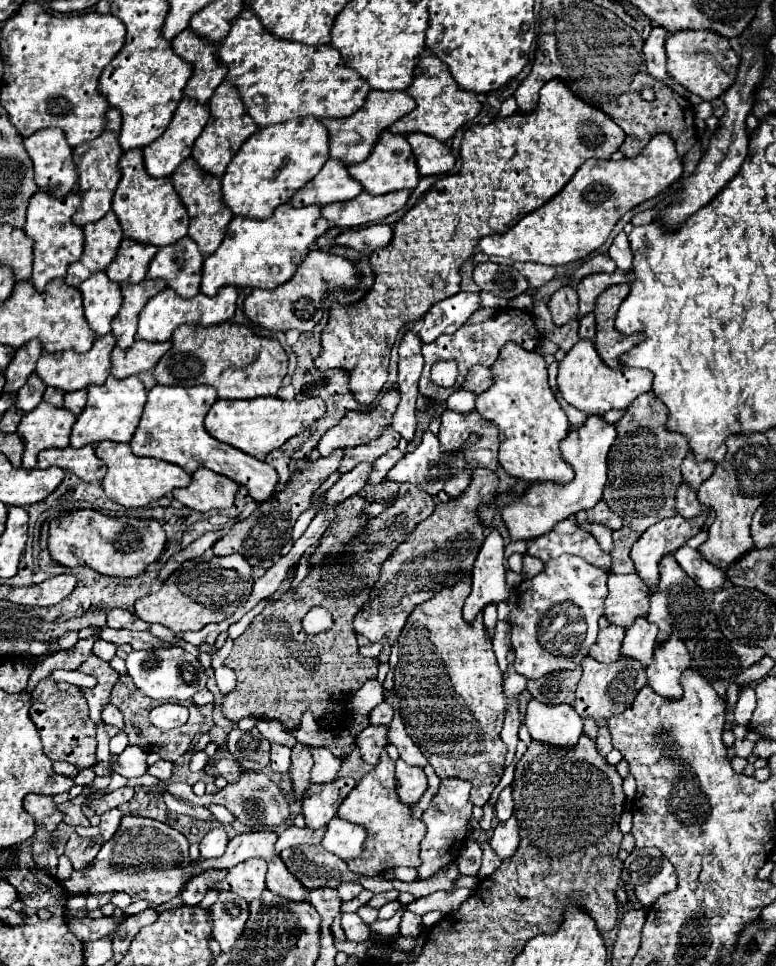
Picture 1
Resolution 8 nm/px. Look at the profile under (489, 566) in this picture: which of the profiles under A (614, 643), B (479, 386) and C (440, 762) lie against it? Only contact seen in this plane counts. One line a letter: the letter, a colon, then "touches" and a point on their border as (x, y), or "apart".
A: apart
B: apart
C: touches (463, 606)

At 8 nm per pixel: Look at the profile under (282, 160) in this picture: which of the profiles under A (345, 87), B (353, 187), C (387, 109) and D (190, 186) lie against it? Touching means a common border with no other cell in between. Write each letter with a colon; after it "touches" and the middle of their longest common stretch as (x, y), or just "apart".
A: touches (290, 119)
B: touches (310, 179)
C: touches (328, 136)
D: touches (223, 198)

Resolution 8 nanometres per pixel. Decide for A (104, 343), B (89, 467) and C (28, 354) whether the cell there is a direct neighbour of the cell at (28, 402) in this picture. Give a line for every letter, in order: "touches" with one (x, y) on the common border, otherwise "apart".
A: touches (41, 379)
B: apart
C: touches (25, 383)

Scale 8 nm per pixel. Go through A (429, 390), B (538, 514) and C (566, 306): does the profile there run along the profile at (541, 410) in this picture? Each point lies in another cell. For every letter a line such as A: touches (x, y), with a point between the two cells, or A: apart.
A: touches (508, 343)
B: touches (566, 464)
C: apart

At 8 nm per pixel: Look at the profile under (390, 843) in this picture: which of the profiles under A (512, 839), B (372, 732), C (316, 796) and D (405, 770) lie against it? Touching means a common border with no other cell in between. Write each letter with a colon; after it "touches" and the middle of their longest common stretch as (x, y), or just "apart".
A: apart
B: touches (379, 756)
C: touches (343, 800)
D: touches (395, 788)

